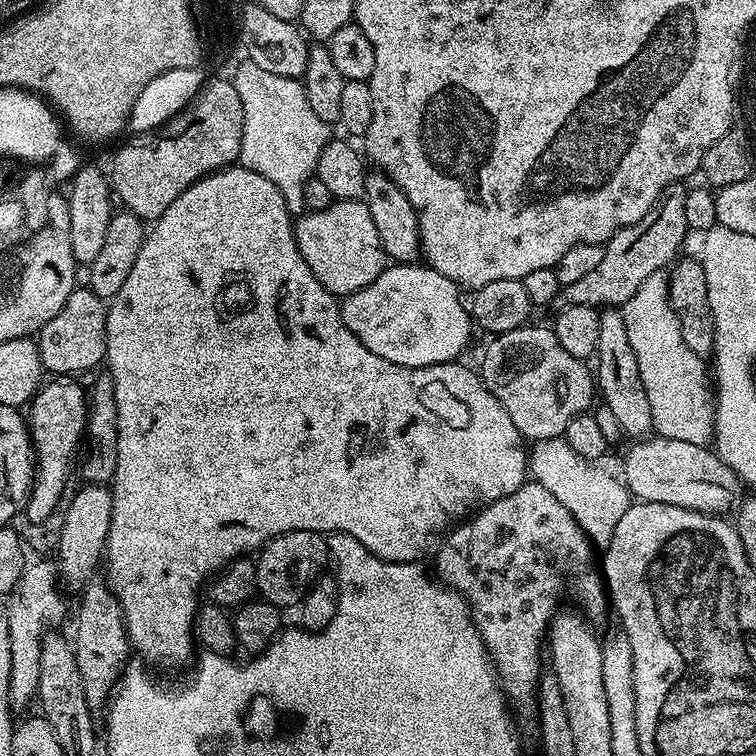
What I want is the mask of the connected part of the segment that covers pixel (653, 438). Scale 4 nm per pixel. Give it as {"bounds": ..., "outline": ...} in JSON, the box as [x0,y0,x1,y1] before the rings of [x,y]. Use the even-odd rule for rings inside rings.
{"bounds":[623,434,742,514],"outline":[[[655,434],[637,439],[628,448],[628,453],[624,456],[624,476],[623,483],[629,493],[637,501],[646,504],[669,504],[670,506],[682,506],[695,512],[707,512],[709,514],[728,514],[737,507],[742,498],[740,488],[742,482],[734,474],[726,462],[711,447],[702,444],[691,444],[690,442],[678,442],[674,438],[657,436]]]}

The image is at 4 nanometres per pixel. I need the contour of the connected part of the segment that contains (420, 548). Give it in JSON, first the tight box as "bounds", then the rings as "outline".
{"bounds":[106,166,530,668],"outline":[[[229,166],[220,169],[219,172],[212,172],[208,176],[202,177],[201,180],[194,182],[186,190],[182,190],[182,194],[178,194],[178,198],[174,198],[174,202],[170,202],[170,206],[166,206],[166,210],[147,229],[142,242],[142,250],[138,250],[138,258],[134,262],[133,268],[130,269],[130,275],[122,285],[122,290],[118,290],[118,294],[113,296],[108,304],[106,368],[114,382],[114,402],[118,402],[118,438],[116,439],[116,469],[110,481],[112,521],[110,522],[110,534],[108,535],[106,549],[106,568],[108,564],[106,583],[116,596],[117,602],[120,603],[120,609],[124,615],[124,625],[128,631],[129,645],[135,651],[137,648],[150,663],[165,664],[166,667],[172,668],[175,664],[184,664],[188,659],[190,659],[189,661],[193,659],[193,624],[198,609],[196,595],[199,592],[201,595],[206,582],[211,580],[221,568],[226,567],[233,560],[243,557],[245,554],[255,553],[276,536],[294,530],[310,530],[321,534],[345,532],[354,538],[358,538],[358,542],[362,542],[362,546],[366,546],[378,558],[389,560],[395,564],[411,564],[423,561],[423,556],[429,555],[428,557],[431,557],[439,549],[448,533],[465,518],[473,515],[484,505],[492,504],[506,494],[514,494],[514,490],[518,490],[526,482],[530,469],[528,467],[529,453],[526,451],[525,437],[521,436],[514,426],[514,422],[510,422],[510,414],[506,414],[502,402],[498,402],[498,398],[494,398],[494,394],[490,394],[490,390],[484,385],[484,381],[473,369],[471,372],[466,365],[460,364],[461,362],[431,364],[421,368],[398,366],[394,362],[386,362],[386,358],[366,350],[366,346],[362,346],[362,342],[358,342],[358,338],[354,338],[354,334],[342,322],[340,306],[341,301],[333,296],[331,292],[328,292],[326,286],[322,286],[322,282],[318,282],[318,278],[314,278],[310,266],[306,266],[306,258],[302,258],[302,254],[296,245],[294,216],[288,212],[282,194],[273,182],[270,182],[269,178],[264,178],[250,169],[241,166]]]}

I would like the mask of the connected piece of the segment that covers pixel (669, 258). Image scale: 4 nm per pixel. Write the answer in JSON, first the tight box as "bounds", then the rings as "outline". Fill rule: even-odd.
{"bounds":[563,182,690,310],"outline":[[[677,182],[665,188],[653,208],[641,220],[618,230],[609,238],[604,245],[602,262],[593,272],[586,274],[578,282],[563,285],[563,303],[600,310],[605,306],[622,306],[627,300],[634,298],[634,294],[638,294],[638,286],[642,286],[642,282],[646,282],[650,274],[667,269],[677,259],[676,251],[690,235],[686,222],[686,196],[683,183]]]}

